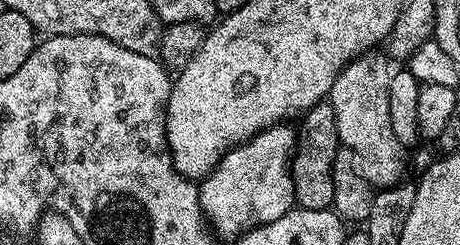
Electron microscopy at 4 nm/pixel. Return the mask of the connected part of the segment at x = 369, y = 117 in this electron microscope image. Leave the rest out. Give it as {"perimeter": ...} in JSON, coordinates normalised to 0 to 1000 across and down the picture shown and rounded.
{"perimeter":[[[822,212],[793,216],[770,233],[737,294],[715,384],[724,469],[733,469],[733,535],[743,604],[767,616],[785,665],[793,731],[817,771],[848,771],[878,735],[885,706],[887,612],[854,551],[846,502],[846,322],[854,294],[841,269],[839,229],[822,233]]]}

